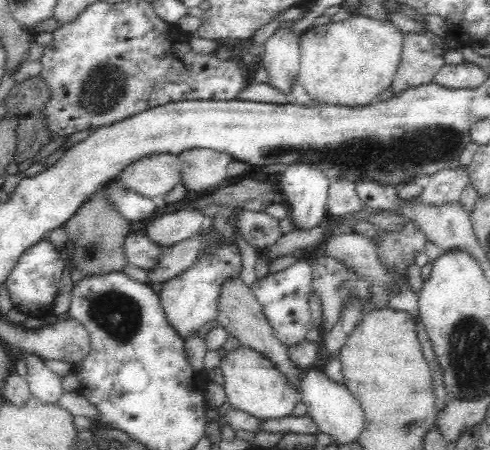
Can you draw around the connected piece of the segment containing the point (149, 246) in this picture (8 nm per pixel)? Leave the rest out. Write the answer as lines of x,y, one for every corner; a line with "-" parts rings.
143,231
128,233
123,249
128,264
143,268
145,271
157,265
161,253
161,246
152,242

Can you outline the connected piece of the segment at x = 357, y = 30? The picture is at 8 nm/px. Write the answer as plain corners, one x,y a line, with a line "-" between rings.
351,15
342,21
306,29
300,35
300,67
297,77
310,97
318,103
335,106
370,106
379,101
378,95
392,85
402,60
403,33
391,22
369,16

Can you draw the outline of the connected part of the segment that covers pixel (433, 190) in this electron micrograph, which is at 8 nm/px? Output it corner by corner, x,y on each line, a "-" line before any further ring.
459,166
455,169
431,172
423,182
422,192
414,199
428,205
453,203
459,200
469,182
468,170

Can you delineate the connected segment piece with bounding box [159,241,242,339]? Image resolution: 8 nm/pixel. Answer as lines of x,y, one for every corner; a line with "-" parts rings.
220,241
215,245
208,245
197,258
195,265
163,283
159,292
163,312
168,323
178,331
182,339
197,333
209,322
217,320
218,298
222,284
230,278
239,278
240,272
242,272
242,254
238,246
235,242

